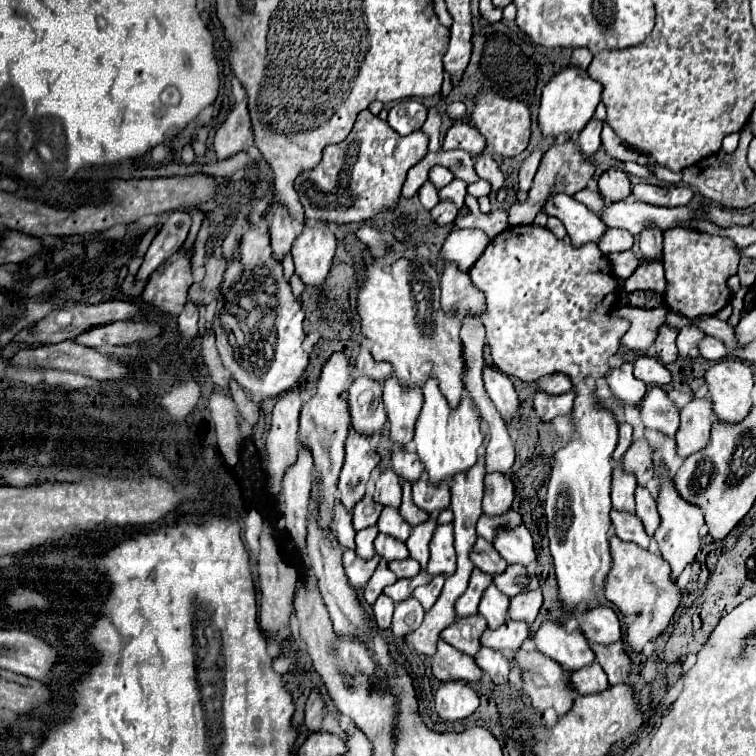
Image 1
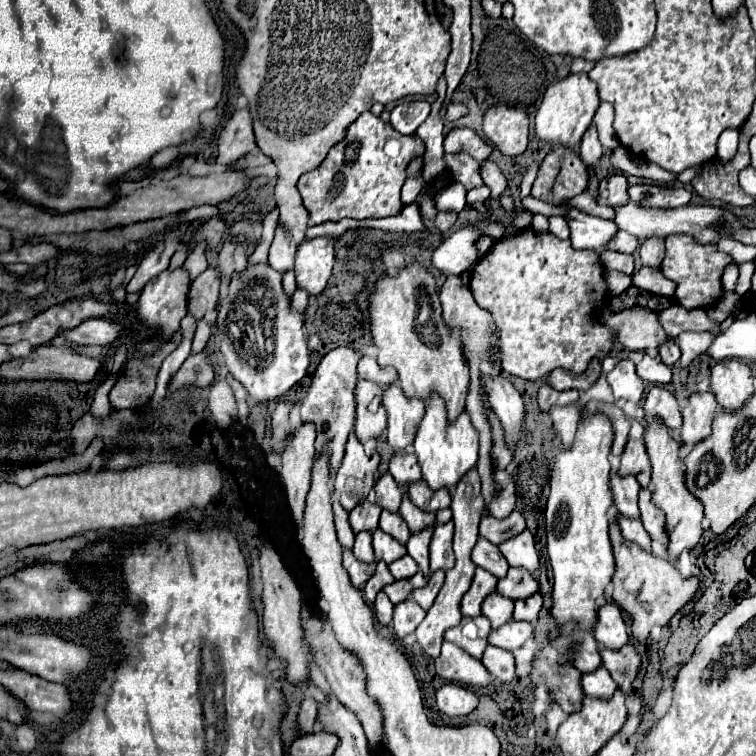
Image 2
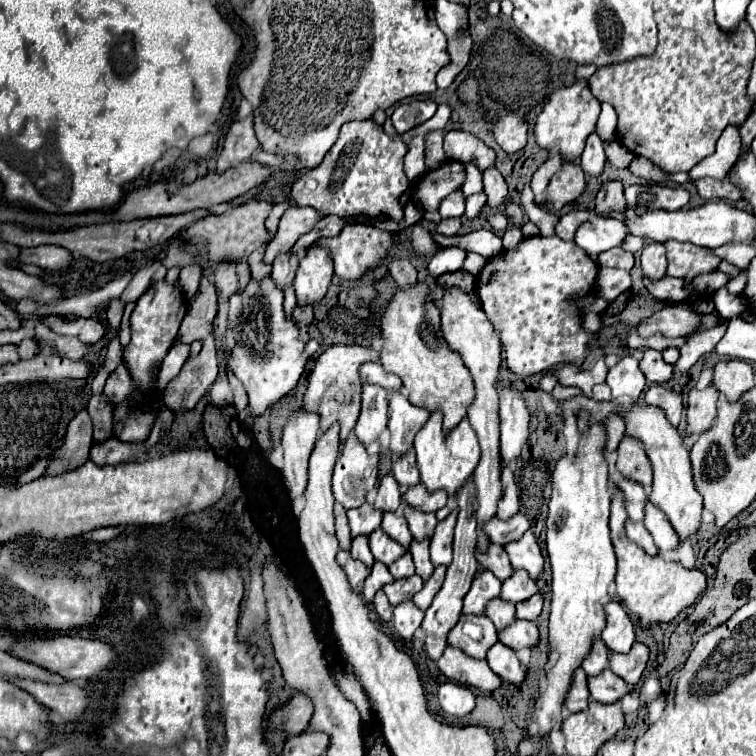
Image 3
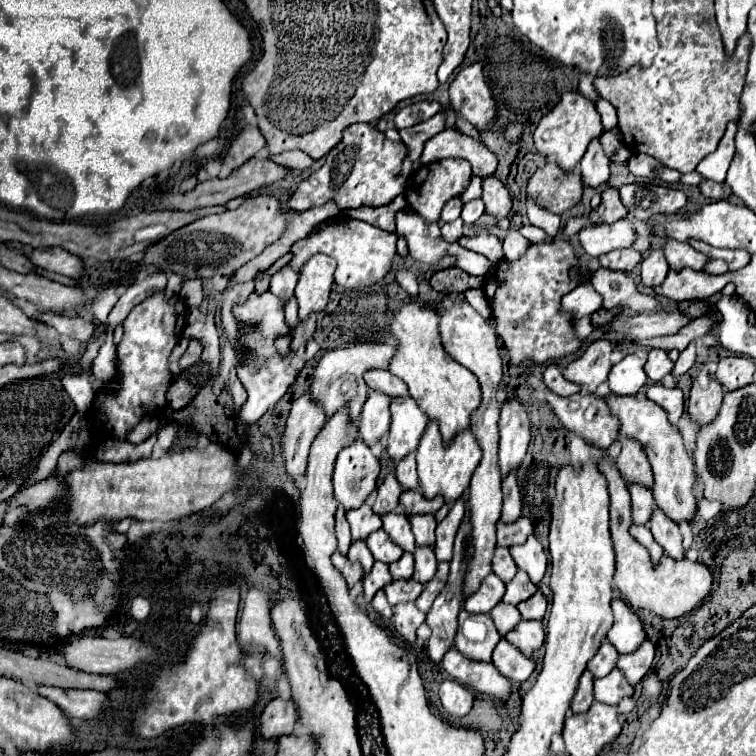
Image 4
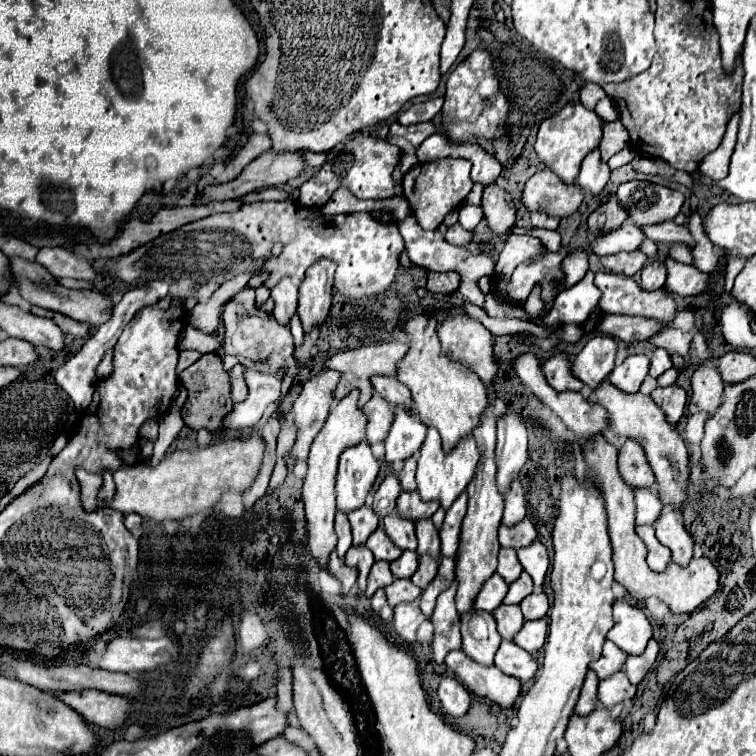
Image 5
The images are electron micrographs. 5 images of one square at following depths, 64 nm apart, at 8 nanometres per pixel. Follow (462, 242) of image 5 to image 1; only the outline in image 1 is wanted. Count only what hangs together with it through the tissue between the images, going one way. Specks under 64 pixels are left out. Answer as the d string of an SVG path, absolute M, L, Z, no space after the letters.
M440 202L432 212L432 220L438 224L438 226L448 226L456 220L456 214L458 214L458 208L452 204L452 202Z

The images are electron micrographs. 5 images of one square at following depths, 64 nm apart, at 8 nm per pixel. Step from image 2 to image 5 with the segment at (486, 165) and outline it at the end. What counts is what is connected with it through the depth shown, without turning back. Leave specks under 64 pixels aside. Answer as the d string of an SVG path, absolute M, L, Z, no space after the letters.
M496 184L484 188L482 210L484 210L484 218L486 218L492 234L496 234L500 238L512 234L512 230L516 226L516 208L506 190L498 188Z

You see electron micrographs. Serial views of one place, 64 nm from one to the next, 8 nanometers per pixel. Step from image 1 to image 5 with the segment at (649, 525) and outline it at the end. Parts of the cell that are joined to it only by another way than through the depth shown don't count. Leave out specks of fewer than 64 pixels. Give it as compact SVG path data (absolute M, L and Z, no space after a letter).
M664 506L662 516L654 524L656 538L672 550L672 560L680 566L686 566L692 560L692 548L694 538L692 534L682 526L678 518L678 510L672 510L672 506Z

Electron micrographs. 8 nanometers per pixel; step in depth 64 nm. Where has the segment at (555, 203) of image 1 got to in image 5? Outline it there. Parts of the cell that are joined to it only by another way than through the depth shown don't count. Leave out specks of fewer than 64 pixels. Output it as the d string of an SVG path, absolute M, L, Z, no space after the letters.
M630 218L612 234L604 234L600 238L592 238L592 250L598 256L604 254L618 254L618 252L634 252L640 250L640 244L646 240L646 234L640 226L634 226Z

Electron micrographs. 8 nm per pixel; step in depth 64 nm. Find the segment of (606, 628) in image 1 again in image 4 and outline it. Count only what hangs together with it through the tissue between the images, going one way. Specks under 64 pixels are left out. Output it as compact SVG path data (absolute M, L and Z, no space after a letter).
M614 600L612 612L614 612L614 626L606 636L608 642L612 642L620 654L636 652L640 644L646 640L644 622L624 600Z

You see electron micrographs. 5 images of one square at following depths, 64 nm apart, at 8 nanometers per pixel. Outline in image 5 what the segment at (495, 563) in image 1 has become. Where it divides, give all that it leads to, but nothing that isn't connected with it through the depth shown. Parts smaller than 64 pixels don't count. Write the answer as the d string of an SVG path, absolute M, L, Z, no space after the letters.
M502 548L500 554L498 554L498 574L508 582L512 584L516 578L520 578L522 574L522 566L520 566L520 560L516 558L516 550L512 548Z

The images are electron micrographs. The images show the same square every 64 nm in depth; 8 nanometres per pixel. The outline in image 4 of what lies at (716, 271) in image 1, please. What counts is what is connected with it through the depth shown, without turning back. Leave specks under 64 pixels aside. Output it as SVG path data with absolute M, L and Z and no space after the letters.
M670 238L664 246L664 254L666 260L670 264L670 268L680 270L680 268L692 268L692 270L702 270L706 264L706 256L696 252L688 242L676 242L674 238Z

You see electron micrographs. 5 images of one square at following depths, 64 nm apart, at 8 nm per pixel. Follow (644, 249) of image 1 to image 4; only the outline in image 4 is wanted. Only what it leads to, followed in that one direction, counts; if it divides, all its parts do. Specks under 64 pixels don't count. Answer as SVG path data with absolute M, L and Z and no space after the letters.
M650 250L642 260L642 284L646 288L656 288L664 282L668 274L668 262L662 250Z

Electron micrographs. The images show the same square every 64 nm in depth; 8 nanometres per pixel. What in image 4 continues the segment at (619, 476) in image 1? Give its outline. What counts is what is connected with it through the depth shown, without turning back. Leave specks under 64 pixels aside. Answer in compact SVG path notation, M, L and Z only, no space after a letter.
M630 484L628 490L632 494L632 516L634 516L634 524L648 524L648 518L652 516L652 510L656 508L652 490L648 490L644 486L638 486L638 484Z

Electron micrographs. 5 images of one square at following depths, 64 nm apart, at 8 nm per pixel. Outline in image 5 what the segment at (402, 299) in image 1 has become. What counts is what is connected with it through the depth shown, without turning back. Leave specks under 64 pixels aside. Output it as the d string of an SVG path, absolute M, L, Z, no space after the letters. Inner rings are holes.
M422 314L412 316L406 320L404 330L412 336L412 340L410 340L410 350L408 350L406 358L398 364L400 382L396 378L374 376L372 386L384 400L388 400L394 406L412 406L412 400L414 400L418 418L426 426L436 428L440 432L444 452L450 452L458 440L470 436L472 430L480 424L480 414L490 406L488 390L474 372L460 366L458 362L452 362L442 352L438 336L436 336L434 318L422 316ZM410 392L412 392L412 398L410 398Z

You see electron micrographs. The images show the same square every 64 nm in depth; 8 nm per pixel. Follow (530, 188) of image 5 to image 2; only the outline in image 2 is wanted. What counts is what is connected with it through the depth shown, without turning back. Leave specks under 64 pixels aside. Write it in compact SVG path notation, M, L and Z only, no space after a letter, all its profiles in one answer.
M556 148L540 164L532 186L532 196L550 204L562 204L576 194L582 194L588 184L588 168L578 158L578 152Z

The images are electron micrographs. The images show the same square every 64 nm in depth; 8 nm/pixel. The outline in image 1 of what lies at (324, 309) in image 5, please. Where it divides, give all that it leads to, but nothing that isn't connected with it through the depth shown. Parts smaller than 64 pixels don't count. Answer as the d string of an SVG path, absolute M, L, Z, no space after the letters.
M328 224L304 226L302 234L294 240L292 258L296 266L296 274L306 286L324 284L332 258L336 252L336 236L328 228Z

